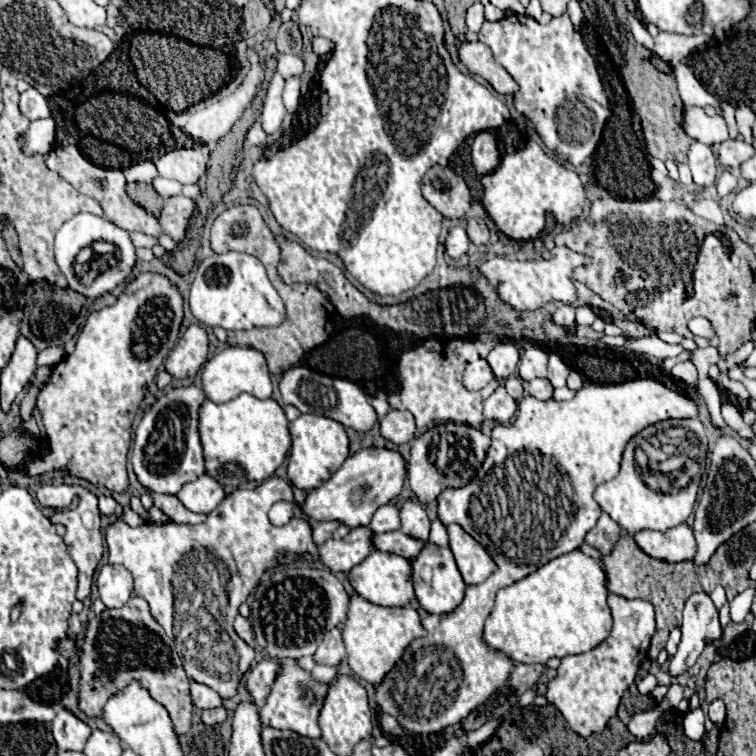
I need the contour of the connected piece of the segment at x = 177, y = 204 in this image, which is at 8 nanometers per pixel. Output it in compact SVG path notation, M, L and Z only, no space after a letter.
M176 195L166 201L166 205L160 213L160 225L162 225L164 233L170 235L176 243L184 241L194 209L196 209L196 203L184 195Z

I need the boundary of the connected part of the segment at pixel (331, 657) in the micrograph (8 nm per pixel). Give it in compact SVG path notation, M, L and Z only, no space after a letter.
M336 627L324 635L320 647L314 653L314 661L324 665L338 665L342 659L346 659L346 647L342 641L342 631Z

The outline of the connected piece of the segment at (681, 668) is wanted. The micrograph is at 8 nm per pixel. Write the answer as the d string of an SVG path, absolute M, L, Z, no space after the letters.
M694 593L684 605L684 623L682 623L682 641L678 653L670 659L670 675L680 675L688 671L704 645L710 641L722 639L722 627L718 621L718 609L712 605L706 593Z

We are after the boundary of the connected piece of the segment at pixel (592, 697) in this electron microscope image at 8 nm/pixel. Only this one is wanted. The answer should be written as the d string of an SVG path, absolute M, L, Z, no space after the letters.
M610 593L608 605L614 617L610 637L588 653L566 655L558 667L558 675L548 681L548 689L544 693L548 703L552 703L564 715L572 731L580 737L600 733L616 715L620 699L624 691L634 683L638 665L648 653L648 645L656 629L652 603L640 599L630 601Z

